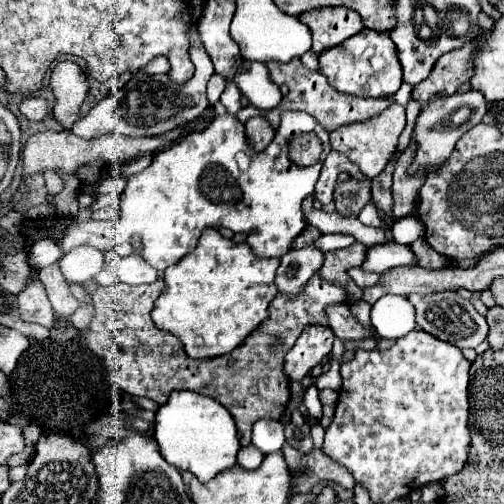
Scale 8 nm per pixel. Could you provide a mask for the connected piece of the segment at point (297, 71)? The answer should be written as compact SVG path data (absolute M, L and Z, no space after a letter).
M293 58L293 62L287 64L279 64L279 62L267 62L269 68L269 78L271 82L275 82L277 86L287 86L287 92L283 94L281 102L277 108L269 110L265 114L265 120L273 126L273 130L279 128L279 112L281 110L305 110L309 112L325 130L335 130L339 126L349 126L355 122L365 122L369 118L375 118L377 114L381 114L385 108L389 108L393 104L391 98L379 98L379 100L369 100L369 98L347 98L339 92L335 92L327 78L323 74L315 74L313 70L309 70L307 66L303 66L301 58Z

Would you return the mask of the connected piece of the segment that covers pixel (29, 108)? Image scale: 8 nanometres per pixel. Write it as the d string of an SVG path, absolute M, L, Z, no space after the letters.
M35 96L35 98L25 98L25 100L21 102L19 110L21 110L21 114L23 114L27 120L43 120L43 118L49 114L49 110L47 110L47 100L45 100L45 98L39 98L39 96Z

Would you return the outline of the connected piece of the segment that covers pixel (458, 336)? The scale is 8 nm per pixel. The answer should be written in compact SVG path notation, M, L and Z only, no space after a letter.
M437 292L429 296L411 294L409 302L417 310L417 326L429 334L433 334L439 340L445 340L449 344L455 344L457 348L477 348L489 332L489 326L481 314L475 312L473 304L465 298L461 298L457 292Z

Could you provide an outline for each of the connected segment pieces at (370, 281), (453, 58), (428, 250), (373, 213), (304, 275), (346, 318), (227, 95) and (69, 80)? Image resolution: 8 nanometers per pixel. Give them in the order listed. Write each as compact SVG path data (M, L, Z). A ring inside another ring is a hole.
M351 268L351 270L349 270L349 276L353 278L353 282L355 282L359 288L375 286L377 280L379 280L379 274L367 274L367 272L361 270L361 268Z
M479 38L475 42L469 42L467 46L453 50L449 54L443 54L429 78L425 78L421 84L413 88L413 98L419 100L421 106L427 104L427 100L439 92L453 94L457 88L473 76L473 50L477 50Z
M423 238L417 240L417 242L413 242L413 244L411 244L411 250L417 252L417 266L421 266L421 268L437 270L437 268L447 266L445 260L443 260L443 256L439 256Z
M369 202L369 204L361 210L359 220L361 220L363 224L367 224L367 226L375 226L375 228L381 228L381 230L387 230L387 228L389 228L389 226L387 226L387 224L383 224L383 220L379 218L379 214L377 214L377 210L375 210L375 204L373 204L373 202Z
M315 244L289 250L289 254L281 258L281 264L277 268L277 288L285 294L301 292L301 288L307 284L307 278L311 278L321 268L323 260L323 252Z
M345 304L329 306L327 318L329 318L331 330L343 342L347 342L347 340L363 340L363 338L375 336L375 328L373 326L361 326Z
M233 78L227 80L227 86L225 86L223 94L221 94L221 104L223 104L227 112L233 114L233 116L243 108L243 106L241 106L241 92L239 92L239 88L237 88L237 84L235 84Z
M63 60L51 72L51 88L55 92L53 116L65 130L71 130L81 116L79 110L89 92L87 78L75 62Z

